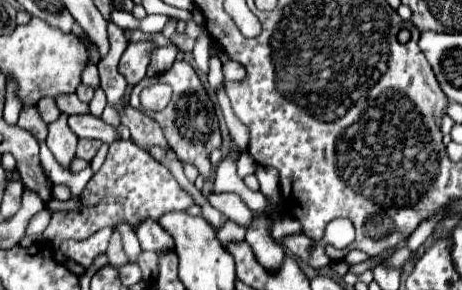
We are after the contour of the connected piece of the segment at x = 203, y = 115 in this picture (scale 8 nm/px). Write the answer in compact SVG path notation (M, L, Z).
M175 61L169 71L161 73L161 75L155 75L155 77L145 77L131 91L131 99L129 99L131 107L143 111L141 103L139 103L139 93L143 91L143 87L149 87L153 83L169 83L173 87L173 99L163 111L157 111L151 117L161 125L161 129L163 129L171 149L175 151L177 159L191 161L199 169L199 173L207 175L209 167L211 167L209 153L211 153L213 147L221 145L221 133L219 133L219 123L217 123L217 117L215 117L213 105L211 105L211 101L209 101L209 97L207 97L207 93L203 89L195 69L189 63L185 63L185 61Z

